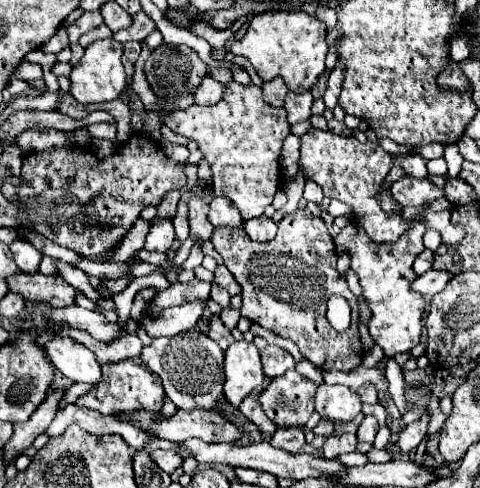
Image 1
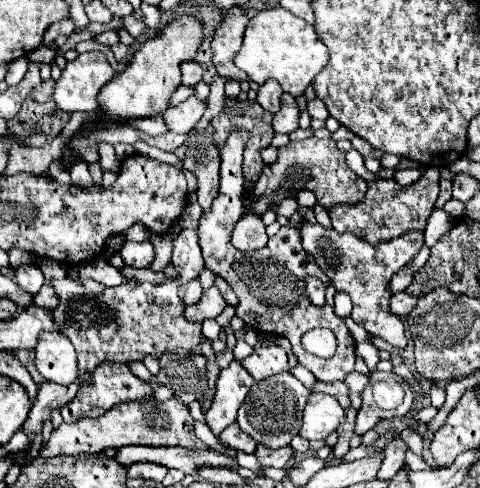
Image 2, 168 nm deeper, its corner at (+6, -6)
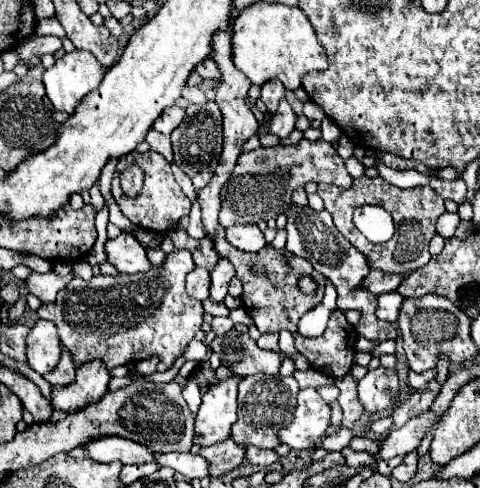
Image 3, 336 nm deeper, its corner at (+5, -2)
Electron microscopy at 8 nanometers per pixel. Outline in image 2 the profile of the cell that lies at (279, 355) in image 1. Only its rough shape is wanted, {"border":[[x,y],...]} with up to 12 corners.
{"border":[[281,346],[255,348],[239,364],[259,382],[289,370]]}

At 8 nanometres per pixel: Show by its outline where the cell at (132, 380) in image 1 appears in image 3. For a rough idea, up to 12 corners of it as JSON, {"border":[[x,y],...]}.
{"border":[[102,360],[76,368],[74,384],[52,390],[52,408],[78,412],[102,400]]}

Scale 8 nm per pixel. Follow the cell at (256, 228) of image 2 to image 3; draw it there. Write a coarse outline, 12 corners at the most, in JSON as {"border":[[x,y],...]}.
{"border":[[256,224],[226,228],[226,240],[244,252],[266,246]]}

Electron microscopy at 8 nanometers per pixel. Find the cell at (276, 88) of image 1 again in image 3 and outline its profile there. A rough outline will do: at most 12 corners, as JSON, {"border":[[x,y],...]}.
{"border":[[280,80],[262,84],[262,102],[268,112],[278,110],[284,96],[284,84]]}

